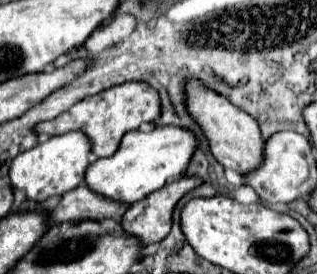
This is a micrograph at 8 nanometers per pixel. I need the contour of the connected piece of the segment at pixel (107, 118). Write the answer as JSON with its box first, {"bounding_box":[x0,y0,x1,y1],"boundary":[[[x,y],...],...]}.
{"bounding_box":[35,83,161,157],"boundary":[[[123,83],[111,89],[105,89],[93,97],[87,97],[79,103],[75,103],[69,111],[61,113],[59,117],[51,119],[51,121],[43,121],[35,127],[35,131],[47,133],[47,135],[63,135],[69,131],[83,131],[91,143],[93,143],[93,153],[97,157],[111,157],[123,135],[131,129],[139,129],[141,123],[155,123],[161,117],[161,101],[159,101],[159,93],[155,89],[151,89],[147,83]]]}

